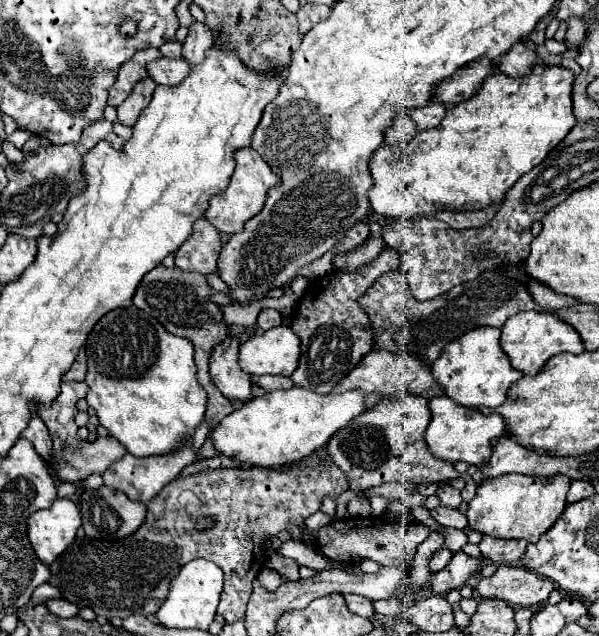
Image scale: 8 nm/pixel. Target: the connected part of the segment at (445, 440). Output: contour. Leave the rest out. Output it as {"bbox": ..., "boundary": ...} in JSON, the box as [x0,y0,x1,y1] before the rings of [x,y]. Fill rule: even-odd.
{"bbox":[425,396,505,466],"boundary":[[[449,396],[429,400],[429,410],[431,410],[431,422],[425,432],[425,442],[437,458],[443,458],[449,462],[463,460],[473,466],[485,464],[493,450],[491,440],[501,438],[505,432],[505,422],[499,414],[491,413],[485,416],[479,410],[471,410],[453,402]]]}

